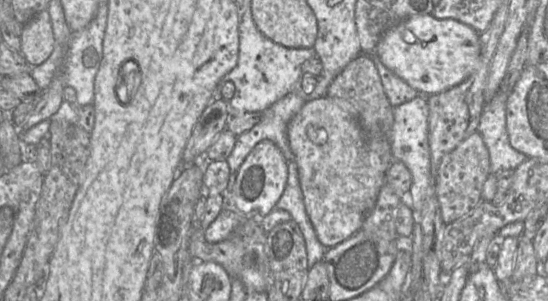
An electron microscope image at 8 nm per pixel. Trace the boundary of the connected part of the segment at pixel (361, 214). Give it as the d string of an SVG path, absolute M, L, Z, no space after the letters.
M324 96L307 101L289 122L287 133L294 161L298 166L306 212L320 243L326 248L333 247L361 229L364 220L375 207L390 165L383 163L379 154L369 149L357 110L344 99Z

